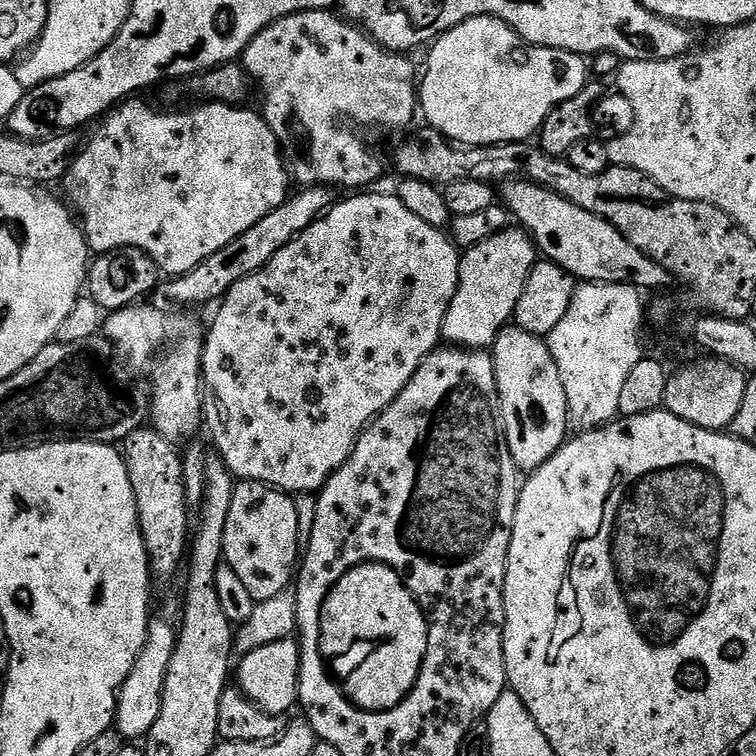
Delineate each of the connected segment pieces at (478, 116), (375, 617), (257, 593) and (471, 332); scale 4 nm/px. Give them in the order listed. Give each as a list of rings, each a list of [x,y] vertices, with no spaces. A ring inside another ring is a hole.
[[[475,16],[444,33],[431,45],[428,69],[423,69],[418,104],[427,123],[447,140],[461,146],[518,144],[539,133],[545,118],[566,98],[574,98],[590,83],[590,64],[585,57],[557,48],[527,44],[506,22],[493,16]]]
[[[350,564],[332,584],[330,584],[330,588],[326,590],[326,594],[324,594],[324,598],[322,598],[322,602],[320,602],[320,614],[318,614],[318,628],[320,628],[320,644],[318,644],[318,662],[320,662],[320,668],[322,668],[322,672],[324,672],[324,676],[328,678],[328,682],[338,690],[338,694],[342,696],[342,700],[354,710],[354,712],[362,712],[362,714],[370,714],[370,716],[386,716],[386,714],[394,714],[394,712],[398,712],[398,710],[402,710],[402,706],[414,696],[414,686],[416,686],[416,680],[412,680],[412,672],[408,670],[408,638],[412,636],[412,618],[408,618],[408,612],[406,612],[406,592],[400,588],[400,582],[396,580],[396,572],[394,570],[390,570],[388,566],[368,566],[368,564]],[[364,636],[374,636],[374,640],[380,644],[380,646],[386,646],[386,644],[390,644],[392,642],[392,652],[382,652],[382,668],[366,668],[366,682],[364,684],[360,684],[360,676],[358,676],[358,682],[352,682],[350,684],[350,680],[352,680],[352,676],[354,676],[354,672],[336,672],[336,670],[332,670],[334,668],[334,662],[332,662],[332,654],[336,652],[334,648],[338,648],[338,646],[348,646],[354,638],[364,638]]]
[[[253,480],[239,481],[234,490],[234,499],[230,502],[230,515],[226,517],[223,563],[234,574],[238,574],[239,581],[256,602],[271,602],[277,599],[282,593],[289,591],[293,583],[294,569],[302,556],[302,532],[300,536],[300,512],[292,500],[295,499],[289,493],[279,492],[269,484]]]
[[[509,226],[486,242],[467,249],[460,257],[458,290],[446,310],[441,337],[449,345],[469,350],[488,350],[500,331],[515,317],[518,298],[526,290],[532,267],[538,262],[538,249],[527,232]]]

